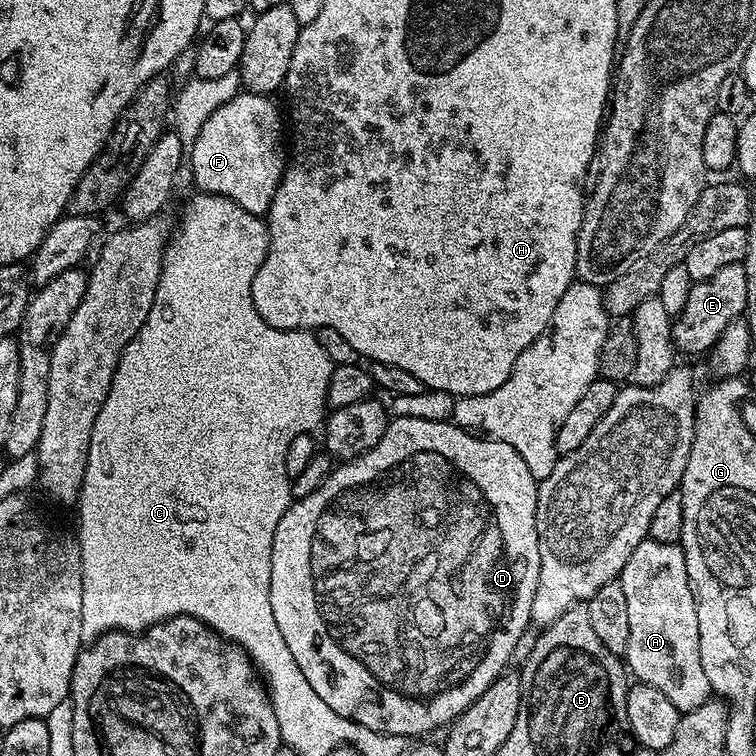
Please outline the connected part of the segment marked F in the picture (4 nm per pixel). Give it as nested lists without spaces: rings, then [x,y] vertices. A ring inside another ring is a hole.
[[[241,90],[234,98],[230,98],[230,102],[218,106],[218,110],[214,110],[210,118],[206,118],[202,130],[198,130],[198,138],[190,144],[192,180],[197,184],[200,192],[230,198],[238,202],[242,210],[255,216],[263,217],[267,213],[268,206],[280,185],[280,179],[284,177],[286,167],[286,144],[285,141],[284,144],[280,141],[283,136],[285,139],[286,124],[282,119],[282,112],[276,109],[274,101],[272,96],[259,96]]]

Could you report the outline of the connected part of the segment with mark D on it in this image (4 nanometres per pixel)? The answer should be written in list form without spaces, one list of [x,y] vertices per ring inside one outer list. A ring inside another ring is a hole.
[[[397,416],[389,423],[386,434],[378,438],[378,446],[366,454],[347,462],[340,462],[333,467],[332,472],[310,494],[301,500],[293,499],[282,518],[278,522],[278,530],[274,530],[274,546],[272,547],[272,561],[270,562],[270,610],[274,610],[274,622],[278,622],[278,630],[282,630],[282,638],[286,646],[290,646],[290,654],[294,654],[294,662],[298,662],[298,670],[306,674],[306,682],[314,686],[314,694],[334,710],[334,714],[342,714],[342,718],[353,720],[356,724],[366,726],[375,732],[383,732],[386,736],[406,736],[409,738],[427,737],[428,733],[436,728],[443,728],[451,725],[457,716],[466,711],[476,699],[500,676],[500,673],[509,667],[512,655],[524,636],[524,631],[532,624],[532,603],[534,602],[534,590],[538,586],[538,570],[540,569],[540,555],[538,554],[538,526],[536,525],[536,490],[538,481],[530,474],[530,466],[522,462],[522,454],[514,450],[506,442],[499,438],[483,440],[483,435],[473,434],[471,431],[459,428],[455,422],[448,420],[427,420],[426,418],[410,418],[409,416]]]

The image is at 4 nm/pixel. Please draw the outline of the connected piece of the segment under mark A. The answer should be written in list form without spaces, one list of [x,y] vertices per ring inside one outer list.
[[[647,539],[638,545],[634,554],[618,577],[626,594],[626,607],[630,617],[630,642],[626,653],[626,668],[641,684],[654,686],[662,690],[670,702],[681,714],[702,706],[710,698],[712,687],[702,670],[702,654],[698,646],[698,610],[696,595],[692,593],[692,584],[688,580],[684,549],[679,544],[656,544]]]

